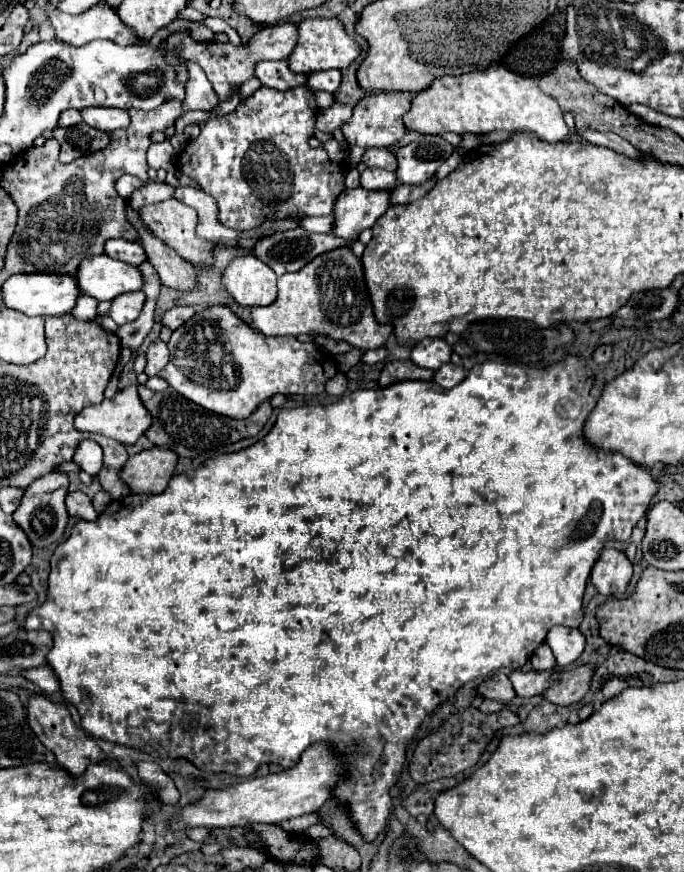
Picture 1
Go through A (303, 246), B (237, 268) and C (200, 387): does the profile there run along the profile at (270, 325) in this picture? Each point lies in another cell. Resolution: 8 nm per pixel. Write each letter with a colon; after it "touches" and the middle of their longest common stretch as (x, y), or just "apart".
A: touches (312, 259)
B: touches (273, 301)
C: touches (269, 335)

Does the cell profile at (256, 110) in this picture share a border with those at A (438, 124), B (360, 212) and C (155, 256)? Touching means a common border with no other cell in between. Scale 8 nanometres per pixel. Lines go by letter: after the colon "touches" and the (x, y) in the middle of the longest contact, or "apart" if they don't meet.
A: apart
B: touches (335, 201)
C: apart

